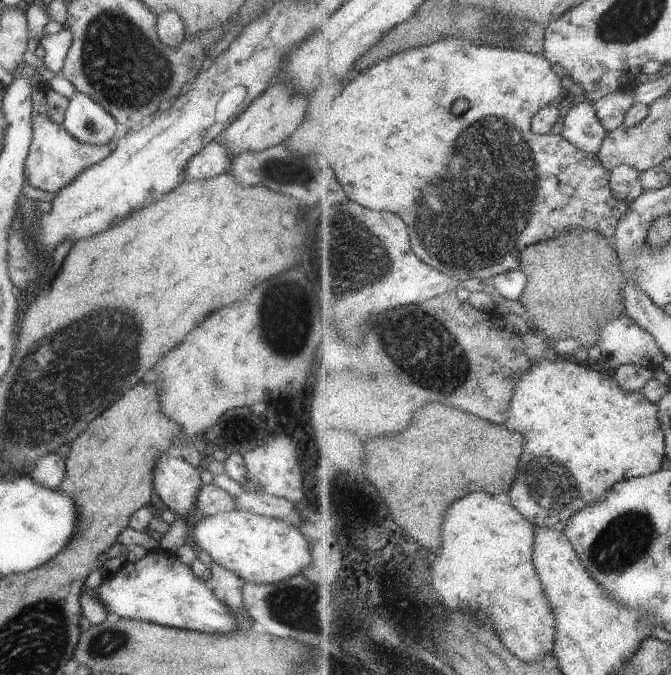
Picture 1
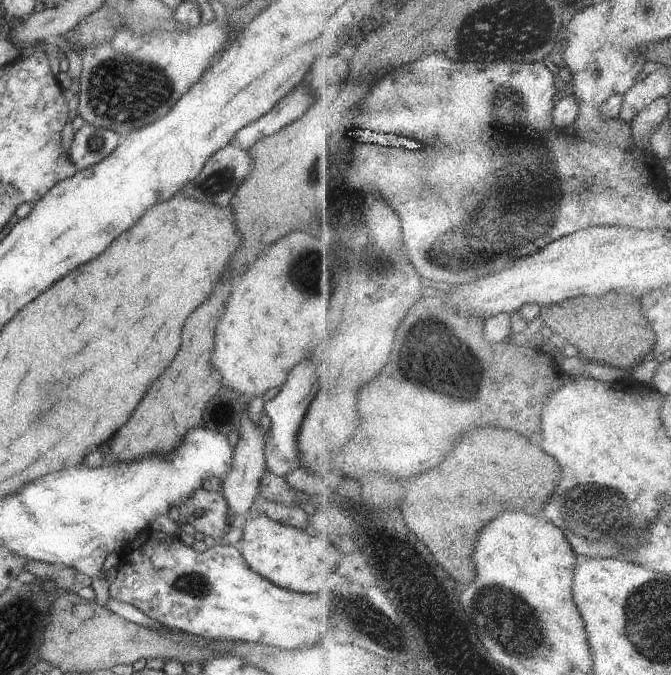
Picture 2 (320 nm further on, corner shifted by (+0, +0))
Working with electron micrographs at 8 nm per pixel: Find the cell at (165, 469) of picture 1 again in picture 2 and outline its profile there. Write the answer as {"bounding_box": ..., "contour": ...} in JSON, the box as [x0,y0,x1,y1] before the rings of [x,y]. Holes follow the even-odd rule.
{"bounding_box":[183,487,230,543],"contour":[[[200,487],[183,504],[186,505],[187,524],[190,524],[195,532],[219,543],[221,536],[230,528],[230,516],[223,496]]]}

